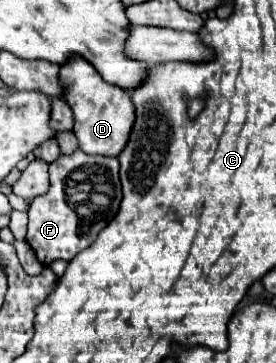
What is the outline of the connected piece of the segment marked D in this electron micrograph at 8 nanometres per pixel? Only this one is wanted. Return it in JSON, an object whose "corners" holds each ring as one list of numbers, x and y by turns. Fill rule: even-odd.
{"corners":[[72,57,66,65,60,67,60,81,68,89,64,101,74,113,74,135,78,137,80,149,88,155,118,157,122,147,126,147,126,139,130,139,130,127,134,125,134,105,130,93,106,83,82,57]]}

